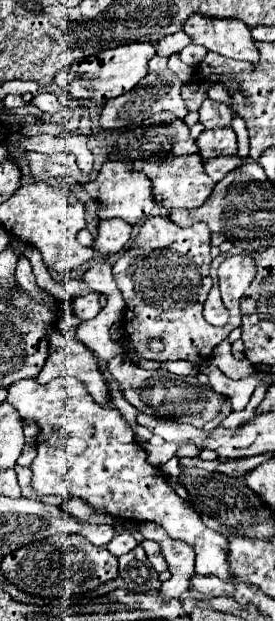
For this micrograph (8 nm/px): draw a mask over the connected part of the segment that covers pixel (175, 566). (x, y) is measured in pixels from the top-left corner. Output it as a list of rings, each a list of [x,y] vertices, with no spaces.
[[[141,522],[135,526],[143,534],[143,538],[151,538],[161,546],[165,560],[169,564],[171,578],[169,582],[163,582],[161,594],[167,598],[181,598],[181,594],[191,588],[195,554],[189,550],[185,542],[177,542],[177,540],[173,542],[165,530],[161,526],[155,526],[153,522]]]

